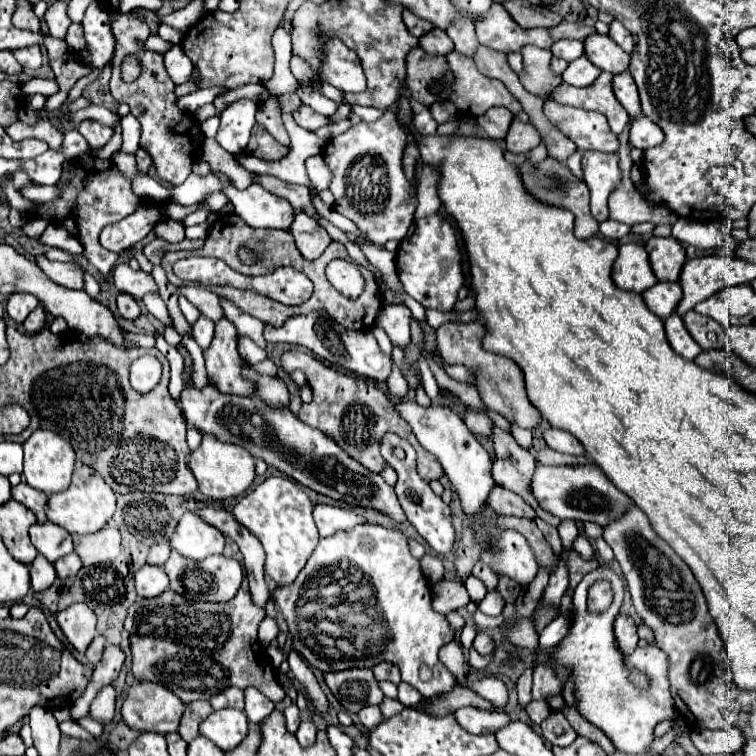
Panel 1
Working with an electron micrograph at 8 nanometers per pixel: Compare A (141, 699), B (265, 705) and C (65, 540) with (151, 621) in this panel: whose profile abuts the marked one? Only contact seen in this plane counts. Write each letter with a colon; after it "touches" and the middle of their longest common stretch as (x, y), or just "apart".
A: touches (165, 687)
B: touches (260, 692)
C: apart

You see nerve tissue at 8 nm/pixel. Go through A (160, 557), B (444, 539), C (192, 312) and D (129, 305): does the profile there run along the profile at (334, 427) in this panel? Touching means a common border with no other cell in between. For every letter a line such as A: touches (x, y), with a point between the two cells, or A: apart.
A: apart
B: touches (413, 449)
C: apart
D: apart

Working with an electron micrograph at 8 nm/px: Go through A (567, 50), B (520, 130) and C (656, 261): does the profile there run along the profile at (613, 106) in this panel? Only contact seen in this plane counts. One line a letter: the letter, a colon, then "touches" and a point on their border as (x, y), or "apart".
A: apart
B: apart
C: apart

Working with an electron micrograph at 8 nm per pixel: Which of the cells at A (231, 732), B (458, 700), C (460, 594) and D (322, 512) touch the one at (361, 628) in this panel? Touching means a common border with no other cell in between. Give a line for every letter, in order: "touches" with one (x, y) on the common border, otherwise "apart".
A: apart
B: touches (441, 694)
C: touches (432, 605)
D: touches (342, 530)

